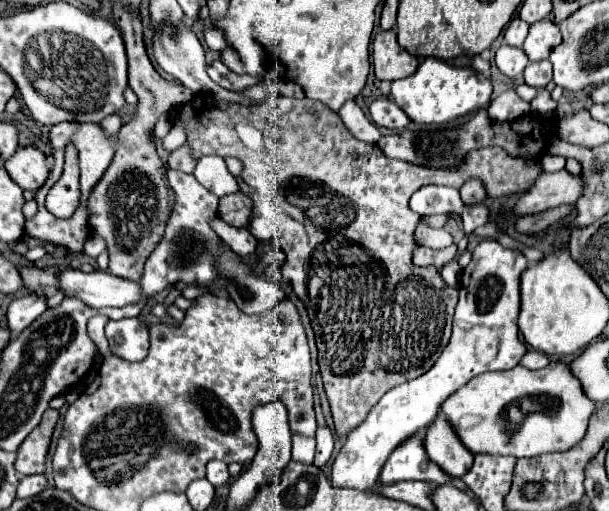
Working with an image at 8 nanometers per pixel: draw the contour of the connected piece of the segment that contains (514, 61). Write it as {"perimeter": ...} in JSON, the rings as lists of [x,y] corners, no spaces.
{"perimeter":[[[502,44],[496,52],[496,66],[500,68],[502,74],[506,74],[508,78],[516,78],[524,72],[524,68],[528,66],[528,56],[524,54],[522,48],[514,48],[508,44]]]}

